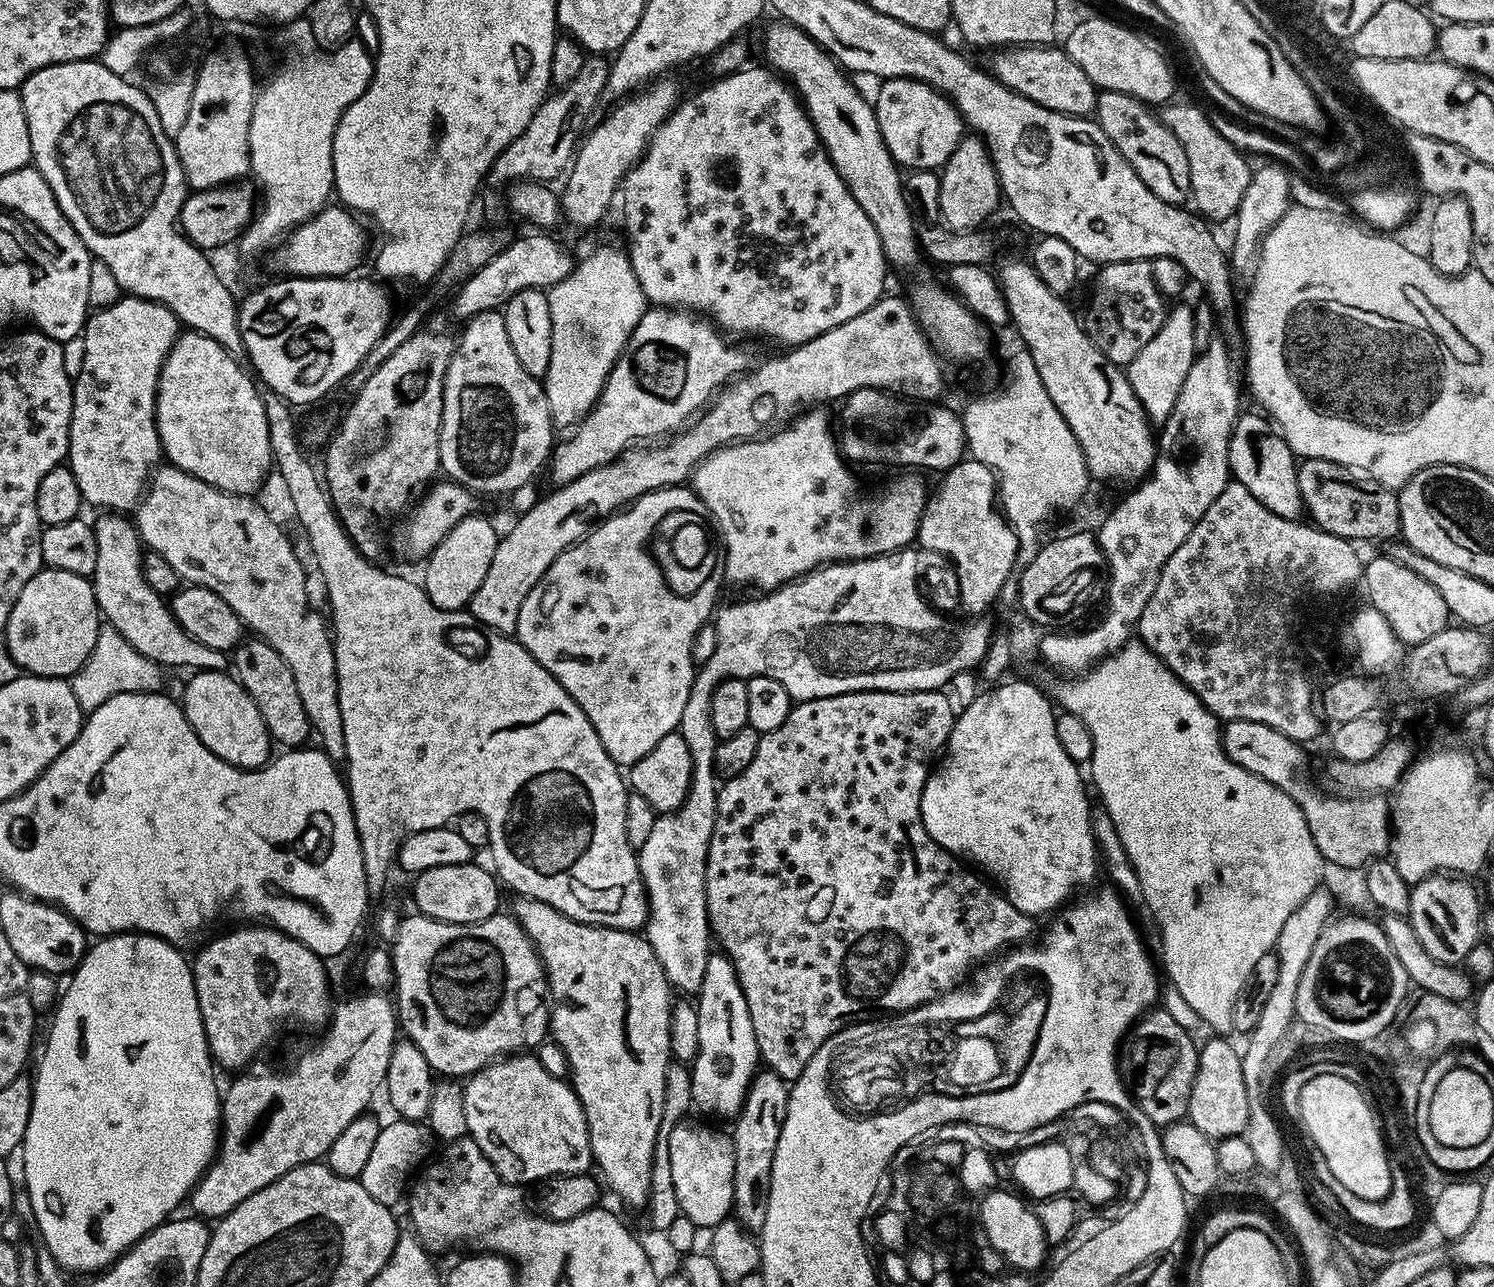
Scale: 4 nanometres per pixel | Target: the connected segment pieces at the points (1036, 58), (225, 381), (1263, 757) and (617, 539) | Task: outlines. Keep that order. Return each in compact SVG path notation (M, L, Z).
M1008 46L991 53L990 71L1010 90L1067 116L1091 117L1096 110L1096 83L1060 46Z
M181 331L164 357L158 378L156 425L163 455L171 467L180 468L186 474L232 496L252 496L263 486L268 468L270 472L273 467L272 451L260 388L257 381L240 368L243 368L241 361L235 360L222 345L214 342L214 338L203 336L201 332Z
M1229 720L1223 725L1224 753L1242 770L1250 770L1250 774L1258 774L1266 778L1274 786L1278 786L1302 810L1306 818L1306 826L1310 826L1310 838L1314 838L1314 846L1322 854L1324 861L1337 863L1342 867L1363 868L1369 862L1383 857L1389 851L1393 831L1390 827L1390 804L1383 795L1374 796L1342 796L1329 794L1323 787L1315 788L1308 777L1308 756L1304 753L1305 745L1299 740L1286 738L1282 730L1274 730L1274 726L1266 726L1262 722L1246 722L1245 720Z
M691 487L659 488L638 498L615 516L600 521L588 535L583 536L577 544L571 544L556 559L554 566L546 570L538 586L534 586L530 594L526 594L526 602L522 602L522 610L518 610L518 626L514 636L562 685L566 694L570 694L570 698L578 702L582 714L590 718L590 726L594 726L598 738L602 738L602 746L606 746L606 754L610 754L614 763L618 766L631 766L646 758L646 754L650 754L650 750L654 750L654 746L658 746L658 742L662 742L666 734L679 729L682 709L686 706L686 698L690 698L690 690L696 677L697 665L692 662L694 638L698 630L702 630L702 626L713 619L718 608L716 599L720 596L720 584L724 583L724 549L704 503L696 497Z

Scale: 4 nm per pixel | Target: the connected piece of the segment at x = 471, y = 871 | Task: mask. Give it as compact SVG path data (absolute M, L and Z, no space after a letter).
M478 864L434 866L434 870L415 873L413 880L416 881L412 884L412 900L417 908L415 911L419 915L441 920L444 924L473 924L497 915L501 911L501 885L489 869L488 873L486 869L479 868Z

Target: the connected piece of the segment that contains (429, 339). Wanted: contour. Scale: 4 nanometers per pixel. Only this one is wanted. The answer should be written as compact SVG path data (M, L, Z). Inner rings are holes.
M421 330L403 346L398 346L394 354L390 354L390 358L382 362L382 366L374 371L365 384L355 389L356 397L353 398L336 437L333 435L323 449L325 452L322 479L328 489L328 497L333 502L345 532L363 556L376 558L384 546L386 548L385 538L383 540L376 533L376 516L399 517L413 503L412 496L419 497L437 479L441 471L440 431L444 383L452 356L456 352L456 345L457 341L448 340L444 332Z

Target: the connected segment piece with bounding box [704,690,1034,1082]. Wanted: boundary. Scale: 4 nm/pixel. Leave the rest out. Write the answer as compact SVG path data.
M940 690L847 692L841 696L793 703L786 722L782 722L778 730L770 730L761 735L758 751L755 752L750 766L746 766L742 774L719 785L718 818L714 822L714 834L710 838L704 883L708 927L712 929L718 948L720 944L719 951L731 960L738 974L738 982L750 1010L750 1022L754 1026L754 1038L758 1042L763 1067L781 1076L785 1082L801 1079L805 1075L804 1067L815 1058L816 1051L820 1047L821 1051L831 1041L833 1034L845 1027L846 1022L859 1017L856 1016L859 1012L864 1012L867 1008L881 1008L884 1014L899 1014L909 1008L931 1005L928 1004L931 1000L939 1001L945 994L960 986L955 984L963 982L964 975L971 970L975 960L991 961L997 954L1005 951L1003 948L1007 944L1020 946L1031 941L1028 939L1032 936L1033 917L1018 910L987 879L981 878L945 848L938 847L934 838L926 834L926 826L920 813L922 790L934 761L945 751L952 733L952 724L957 717L954 708L952 712L951 702L944 694Z

